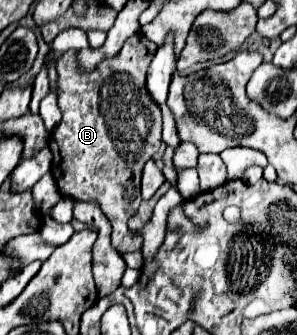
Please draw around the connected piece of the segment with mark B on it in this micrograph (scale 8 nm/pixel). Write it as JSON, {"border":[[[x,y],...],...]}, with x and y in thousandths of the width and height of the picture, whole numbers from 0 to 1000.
{"border":[[[451,101],[384,173],[343,179],[310,215],[263,197],[256,149],[229,149],[189,179],[209,358],[195,370],[202,382],[182,382],[162,418],[182,460],[175,525],[209,585],[263,603],[323,597],[337,609],[384,681],[377,734],[404,758],[471,746],[478,734],[478,716],[431,687],[424,663],[471,615],[478,496],[532,454],[545,412],[545,334],[485,269],[492,203],[519,161],[525,131],[498,125],[478,101]]]}

